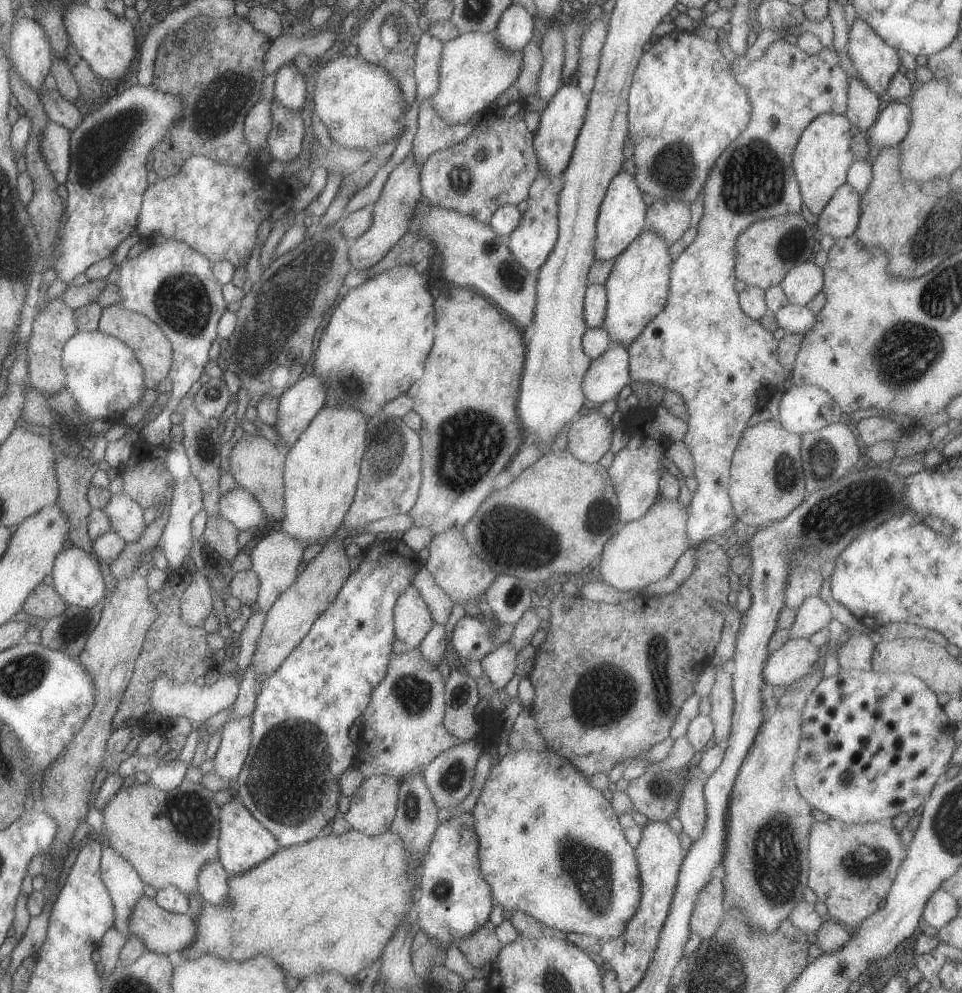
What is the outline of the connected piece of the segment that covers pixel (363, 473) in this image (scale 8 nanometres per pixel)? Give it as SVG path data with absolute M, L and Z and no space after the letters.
M383 411L371 415L366 440L357 491L343 522L344 530L350 530L348 538L359 536L361 530L376 520L409 513L418 500L422 486L421 436L410 430L403 418L388 416Z

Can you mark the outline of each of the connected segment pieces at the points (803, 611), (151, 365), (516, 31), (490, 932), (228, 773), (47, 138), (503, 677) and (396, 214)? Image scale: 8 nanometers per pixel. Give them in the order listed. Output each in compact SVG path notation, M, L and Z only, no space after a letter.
M810 596L797 608L794 624L789 630L792 639L802 639L828 627L833 614L828 603L820 596Z
M115 303L103 309L97 330L119 338L134 352L144 369L144 386L146 389L155 390L156 386L168 376L174 354L171 342L166 338L162 329L144 314L132 312L132 310L124 308L122 304Z
M510 4L494 31L502 50L520 52L532 41L534 16L522 4Z
M488 921L474 934L460 938L458 948L472 966L487 966L488 962L494 963L500 950L503 948L496 936L495 927Z
M248 716L230 720L223 725L221 742L214 758L214 774L222 780L236 780L252 744L252 720Z
M52 121L46 122L46 126L41 129L40 150L42 156L57 182L64 184L68 180L71 166L71 132L65 126Z
M508 641L502 643L500 647L494 649L494 652L483 658L481 661L482 670L490 678L491 685L494 688L505 688L506 684L516 674L518 652Z
M411 152L397 168L390 172L380 197L372 208L374 215L372 226L350 243L348 256L352 269L370 269L392 250L392 247L407 233L410 218L414 216L414 210L422 196L421 169Z

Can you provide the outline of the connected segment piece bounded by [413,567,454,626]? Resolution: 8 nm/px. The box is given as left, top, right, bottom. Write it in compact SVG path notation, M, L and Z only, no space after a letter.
M426 567L420 568L415 574L413 586L420 590L424 602L430 609L433 621L436 624L446 626L448 618L452 614L453 600L436 584L432 574Z

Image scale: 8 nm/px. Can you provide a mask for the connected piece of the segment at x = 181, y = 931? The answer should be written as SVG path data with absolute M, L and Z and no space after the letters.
M144 894L138 898L138 902L136 902L136 906L134 906L132 914L130 914L130 932L144 942L146 951L169 955L172 952L181 952L186 946L190 946L190 942L194 942L194 938L196 938L196 922L188 915L164 910L155 901L155 898Z

